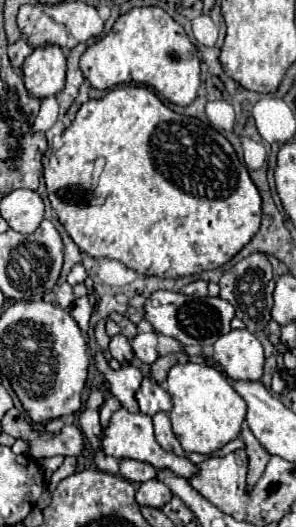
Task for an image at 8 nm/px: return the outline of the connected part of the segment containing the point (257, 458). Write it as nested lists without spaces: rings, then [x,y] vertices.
[[[244,424],[242,428],[242,438],[246,442],[246,454],[248,454],[248,476],[246,476],[246,492],[250,492],[258,478],[262,476],[268,460],[270,460],[270,454],[260,446],[260,442],[254,438],[254,434],[250,432],[250,428]]]

